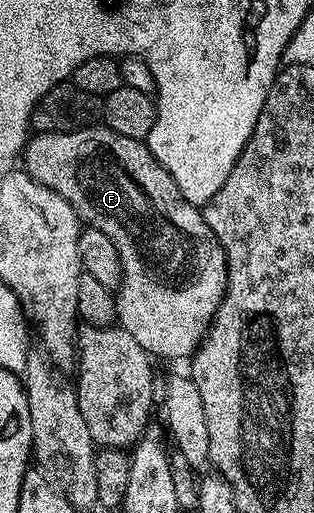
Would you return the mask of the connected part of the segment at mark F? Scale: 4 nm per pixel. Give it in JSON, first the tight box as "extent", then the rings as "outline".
{"extent":[23,126,228,360],"outline":[[[107,126],[92,127],[75,128],[73,132],[36,132],[24,145],[23,171],[28,172],[35,180],[42,182],[44,186],[54,190],[62,198],[66,198],[66,202],[70,202],[70,206],[74,206],[81,221],[102,230],[102,234],[106,234],[106,238],[110,238],[110,242],[114,242],[114,246],[118,246],[118,258],[122,258],[122,274],[124,275],[120,287],[115,293],[116,318],[119,326],[124,328],[152,358],[161,356],[164,360],[180,360],[183,356],[184,359],[191,357],[192,353],[199,348],[209,324],[216,317],[218,306],[223,302],[224,292],[228,289],[228,263],[224,257],[222,246],[216,241],[216,235],[210,230],[210,226],[206,226],[203,211],[197,205],[186,202],[186,198],[182,198],[174,178],[170,178],[167,170],[154,158],[154,154],[149,150],[145,141],[126,138],[126,134],[118,134],[113,128]]]}

